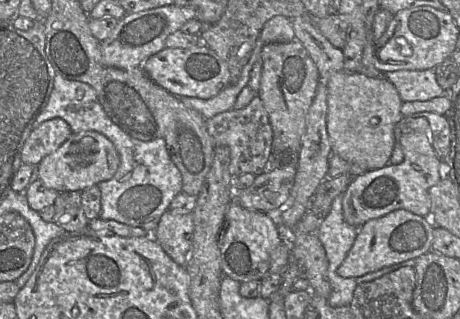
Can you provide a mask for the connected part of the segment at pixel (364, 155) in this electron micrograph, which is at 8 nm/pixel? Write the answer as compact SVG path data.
M307 16L290 19L295 40L299 41L316 65L327 87L327 133L332 152L343 160L369 170L389 165L395 146L395 127L402 120L402 100L385 77L372 78L344 69L342 50L334 47Z

